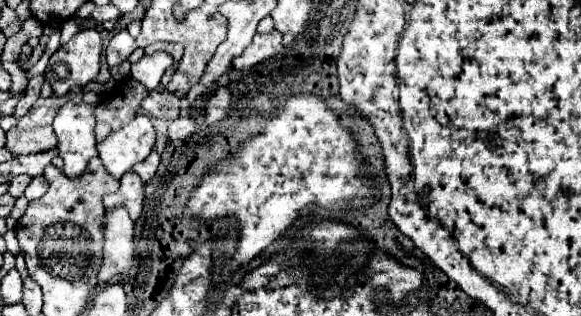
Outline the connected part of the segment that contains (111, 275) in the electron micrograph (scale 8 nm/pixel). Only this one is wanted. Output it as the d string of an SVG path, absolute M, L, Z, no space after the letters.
M115 207L105 213L105 245L103 245L103 265L99 271L99 281L103 285L113 285L137 263L135 253L135 223L127 209Z

